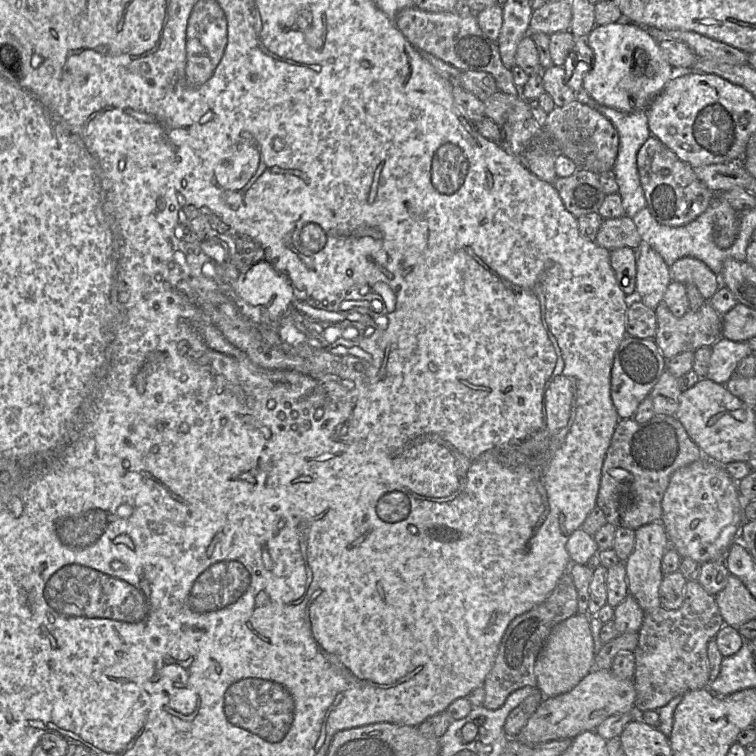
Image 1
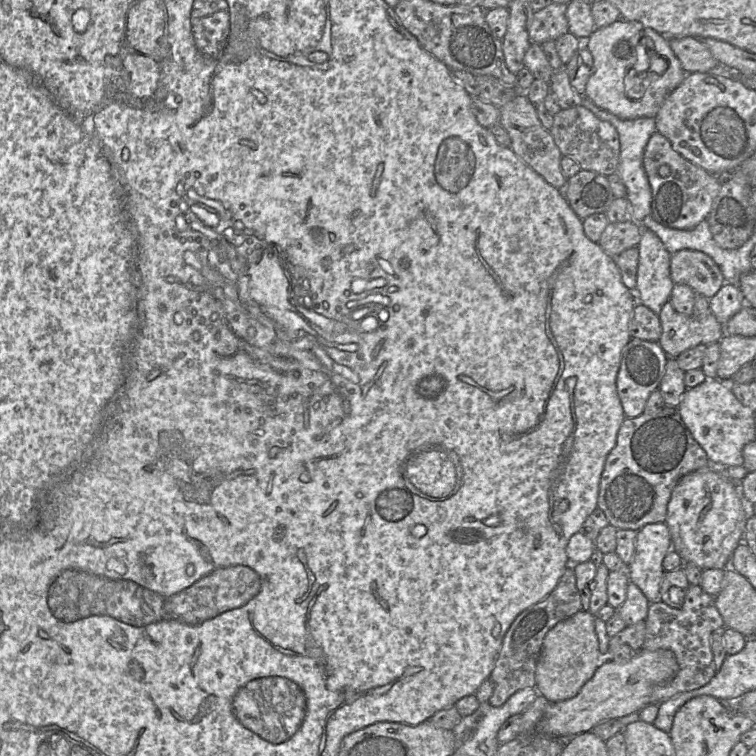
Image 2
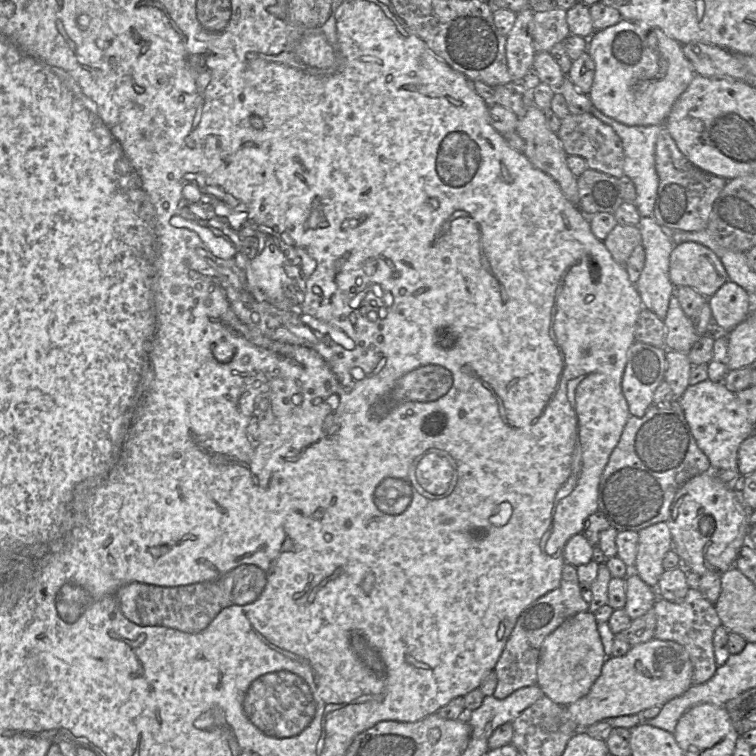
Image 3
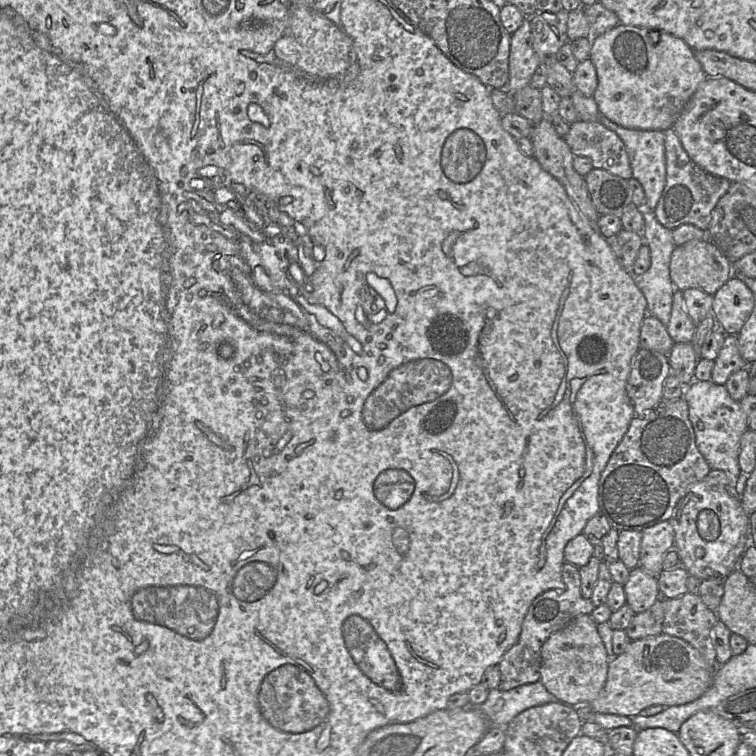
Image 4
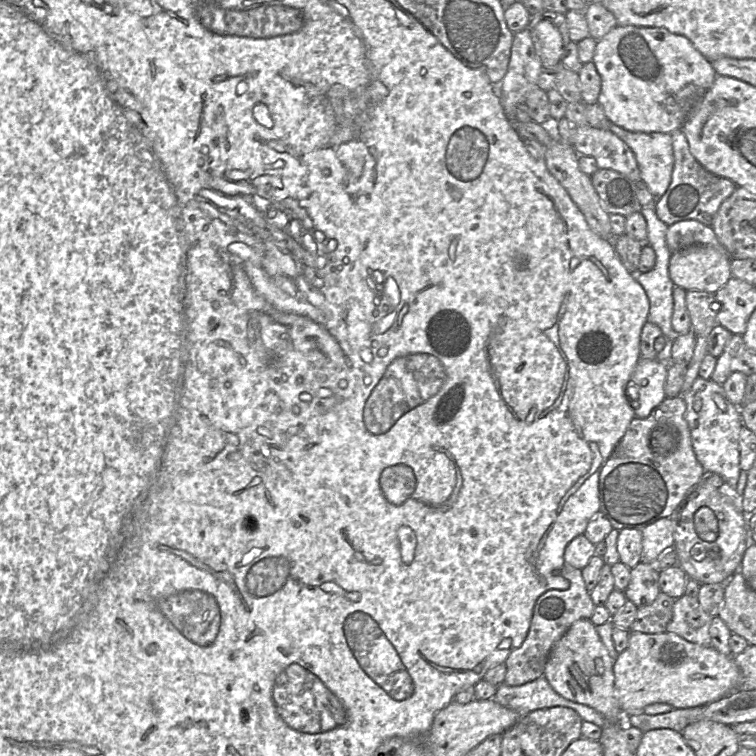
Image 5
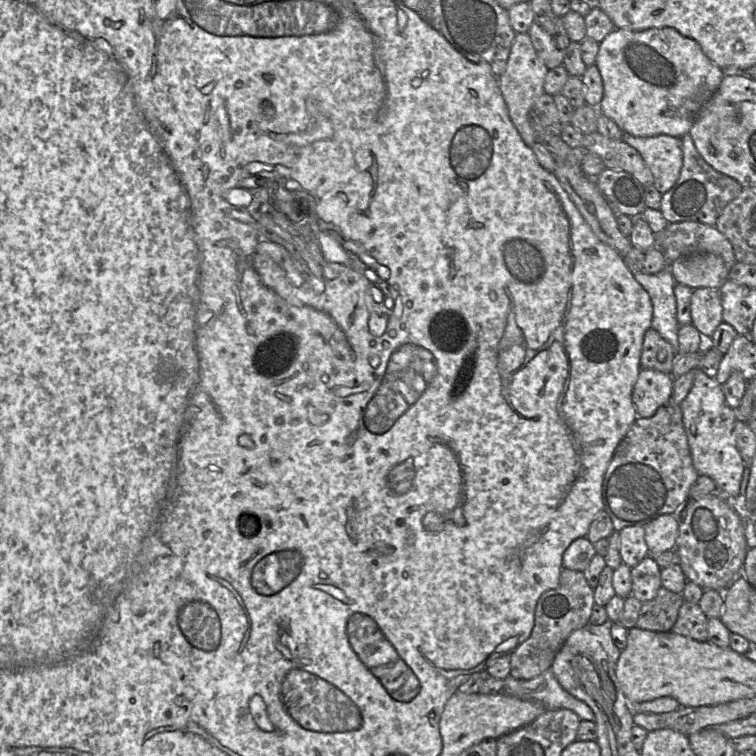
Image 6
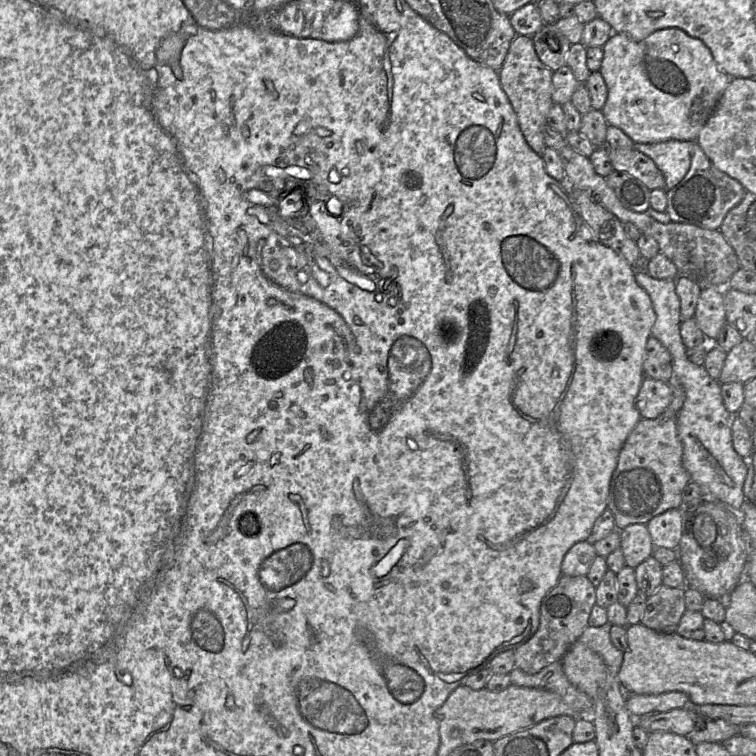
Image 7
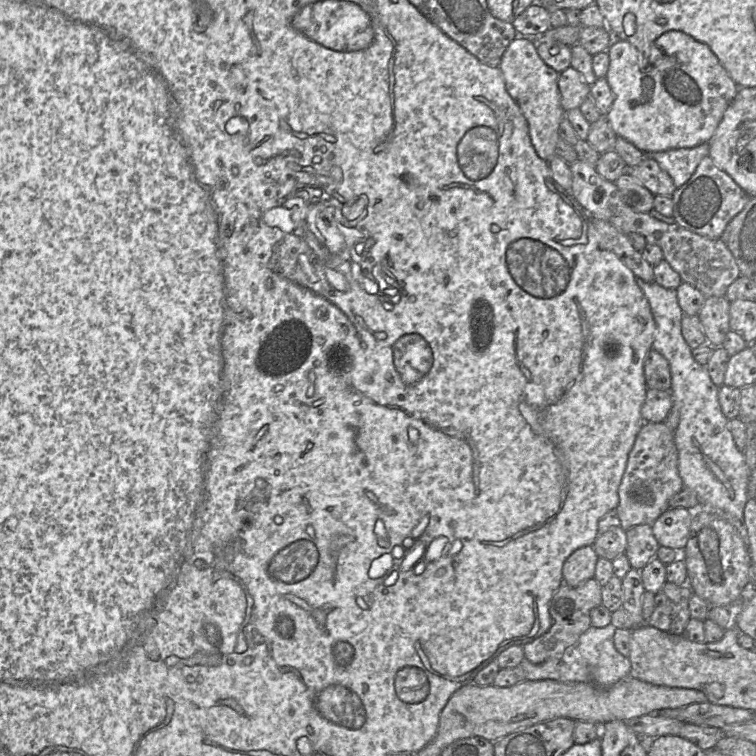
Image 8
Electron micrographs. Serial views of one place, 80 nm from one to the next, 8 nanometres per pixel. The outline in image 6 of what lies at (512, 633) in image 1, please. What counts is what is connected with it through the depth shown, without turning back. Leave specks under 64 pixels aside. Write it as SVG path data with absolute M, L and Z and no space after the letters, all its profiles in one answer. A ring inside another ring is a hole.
M563 567L558 587L545 591L537 602L530 636L511 652L509 675L514 679L529 680L550 669L569 635L590 624L594 604L594 589L587 583L583 572Z

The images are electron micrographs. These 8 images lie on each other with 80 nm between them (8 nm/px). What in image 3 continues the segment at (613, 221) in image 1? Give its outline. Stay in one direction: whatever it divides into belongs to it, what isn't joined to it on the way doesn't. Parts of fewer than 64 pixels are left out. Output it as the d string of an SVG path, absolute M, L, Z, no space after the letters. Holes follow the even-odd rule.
M617 223L603 241L612 258L625 266L636 246L641 244L641 233L638 226Z

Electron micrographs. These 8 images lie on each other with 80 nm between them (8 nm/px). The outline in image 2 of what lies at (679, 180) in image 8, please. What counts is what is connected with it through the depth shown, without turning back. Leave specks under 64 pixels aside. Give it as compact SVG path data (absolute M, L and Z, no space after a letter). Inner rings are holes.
M582 101L582 105L600 119L611 123L618 132L620 141L620 160L616 173L618 173L627 189L626 199L628 199L631 204L633 221L640 223L647 215L651 214L652 192L643 167L643 154L650 137L657 131L655 119L649 117L621 119L598 107L592 101Z

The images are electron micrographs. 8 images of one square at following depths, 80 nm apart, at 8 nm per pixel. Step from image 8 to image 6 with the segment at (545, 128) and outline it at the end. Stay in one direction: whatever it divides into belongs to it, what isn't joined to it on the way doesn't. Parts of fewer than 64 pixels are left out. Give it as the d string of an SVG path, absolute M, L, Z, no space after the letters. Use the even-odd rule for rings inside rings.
M516 33L504 73L499 77L501 94L508 108L509 117L525 144L536 143L536 132L530 124L530 111L544 92L544 81L549 69L537 56L528 33Z

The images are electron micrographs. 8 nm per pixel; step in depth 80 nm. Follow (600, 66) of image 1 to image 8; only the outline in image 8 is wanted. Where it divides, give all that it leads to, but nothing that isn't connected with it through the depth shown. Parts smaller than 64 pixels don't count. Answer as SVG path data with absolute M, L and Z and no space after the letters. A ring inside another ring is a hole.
M682 31L665 32L649 49L642 50L627 41L613 39L607 52L609 68L605 79L614 101L605 117L617 136L626 139L643 153L709 143L739 88L712 50Z

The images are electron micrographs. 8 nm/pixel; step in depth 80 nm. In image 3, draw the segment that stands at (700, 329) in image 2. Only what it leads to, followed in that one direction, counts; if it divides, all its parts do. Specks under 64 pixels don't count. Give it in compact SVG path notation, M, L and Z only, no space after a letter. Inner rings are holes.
M674 294L670 298L667 315L663 322L666 328L664 348L667 350L687 354L701 338L696 332L693 320L685 314Z

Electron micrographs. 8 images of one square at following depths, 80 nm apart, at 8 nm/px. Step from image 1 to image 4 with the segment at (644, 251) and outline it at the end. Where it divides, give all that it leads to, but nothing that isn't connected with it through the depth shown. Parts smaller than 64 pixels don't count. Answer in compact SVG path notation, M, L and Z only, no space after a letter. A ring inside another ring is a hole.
M647 209L641 210L644 219L642 237L644 244L648 245L650 249L651 264L645 273L635 277L635 283L647 301L647 314L655 316L665 326L667 326L671 316L673 295L676 290L672 280L670 279L670 260L675 248L671 234L672 230L664 227L657 220L654 211Z

